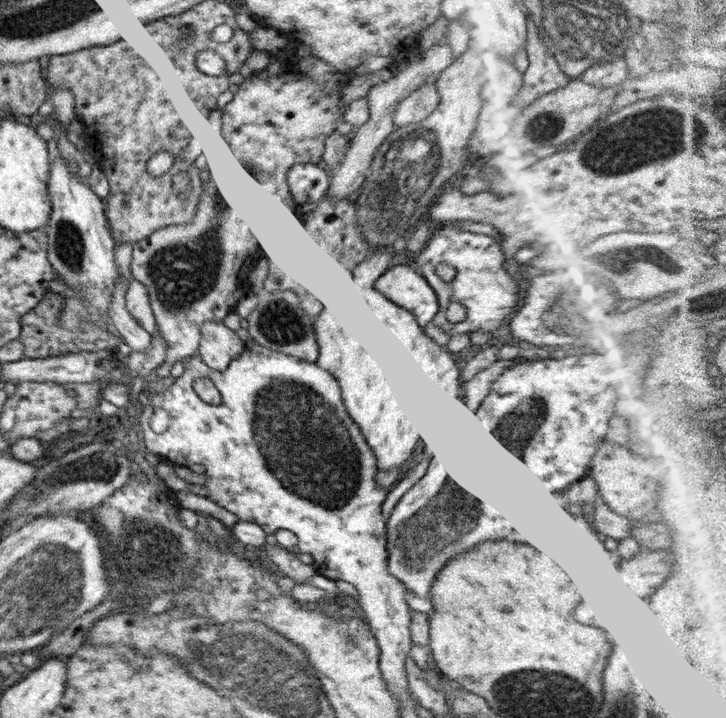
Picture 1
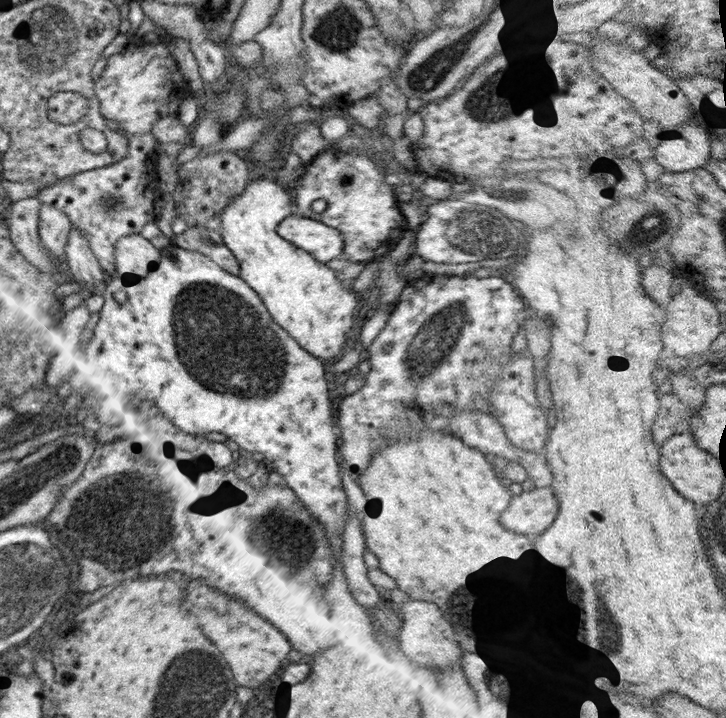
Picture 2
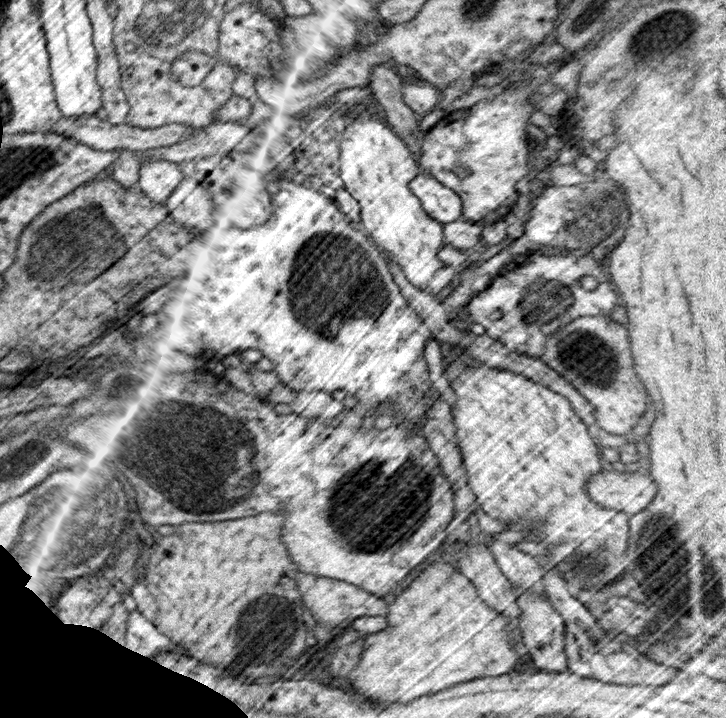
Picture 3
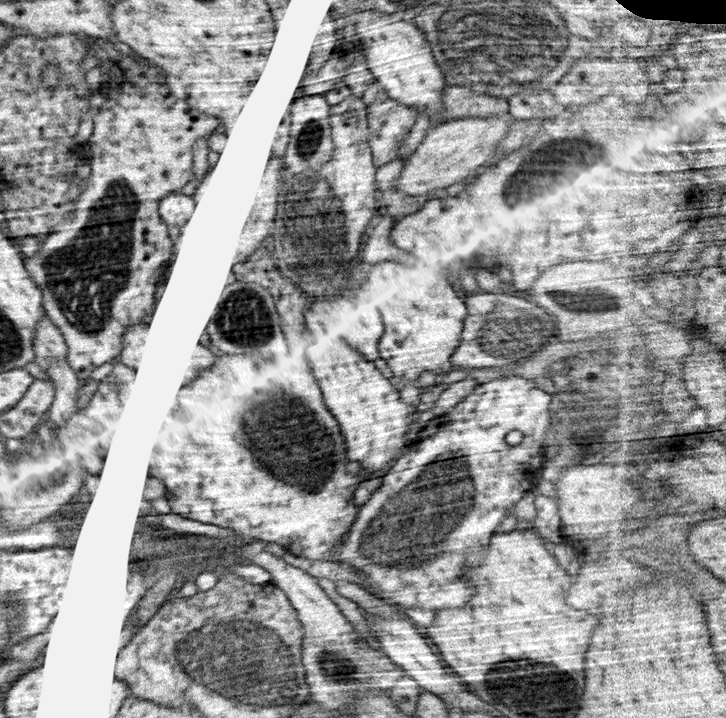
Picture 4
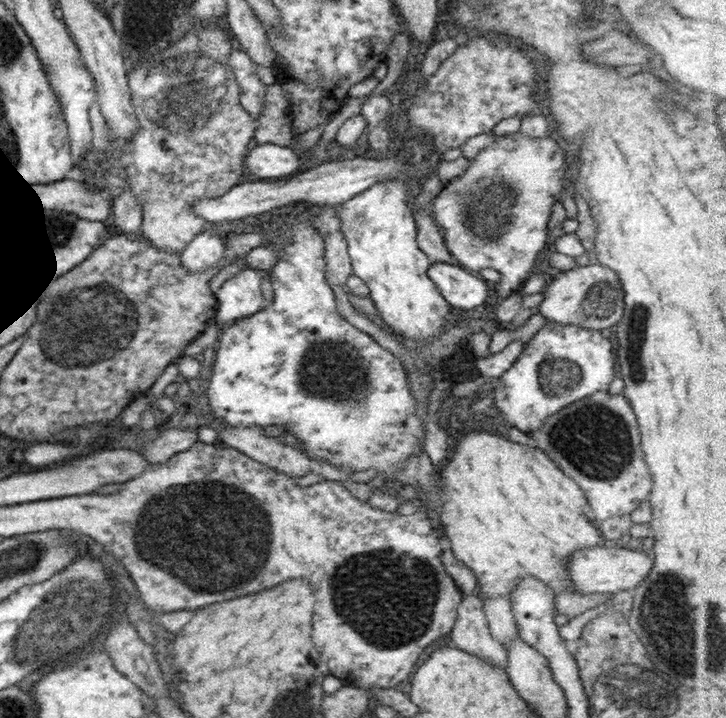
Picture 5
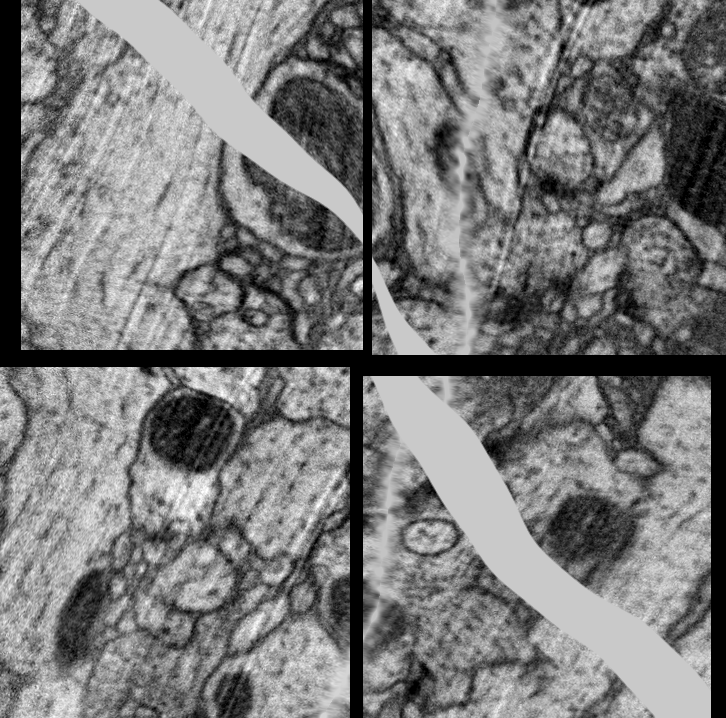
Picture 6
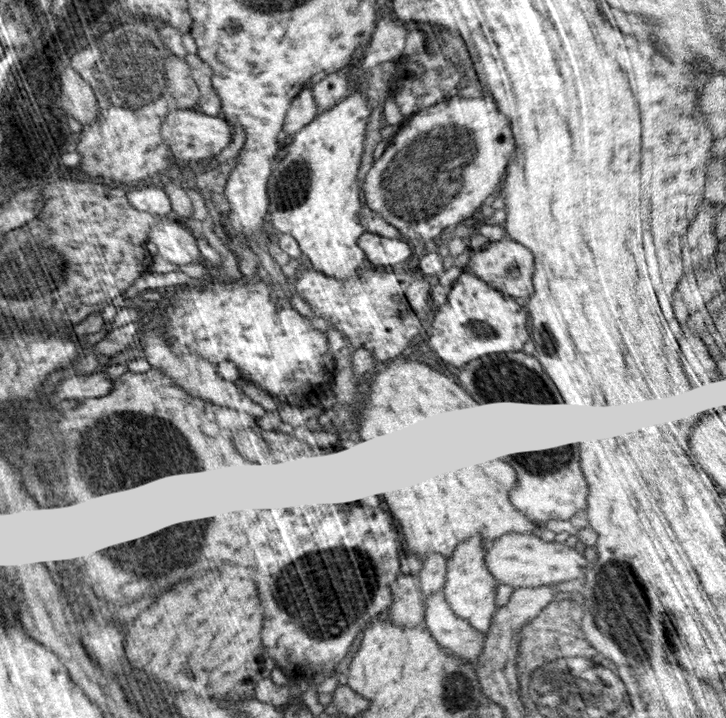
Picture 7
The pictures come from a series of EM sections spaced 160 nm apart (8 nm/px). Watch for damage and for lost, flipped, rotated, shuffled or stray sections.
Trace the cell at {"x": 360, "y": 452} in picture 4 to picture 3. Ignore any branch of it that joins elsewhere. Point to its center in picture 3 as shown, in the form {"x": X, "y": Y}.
{"x": 376, "y": 168}

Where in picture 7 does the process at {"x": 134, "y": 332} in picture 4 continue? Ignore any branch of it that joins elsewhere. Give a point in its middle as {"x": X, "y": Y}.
{"x": 178, "y": 247}

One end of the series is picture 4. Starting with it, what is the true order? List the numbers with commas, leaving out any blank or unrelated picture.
4, 1, 2, 3, 5, 7, 6

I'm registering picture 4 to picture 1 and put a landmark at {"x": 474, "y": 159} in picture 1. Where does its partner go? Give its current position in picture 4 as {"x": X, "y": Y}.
{"x": 375, "y": 186}

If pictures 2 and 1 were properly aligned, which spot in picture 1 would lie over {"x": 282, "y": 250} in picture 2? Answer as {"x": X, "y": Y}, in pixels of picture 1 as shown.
{"x": 387, "y": 301}

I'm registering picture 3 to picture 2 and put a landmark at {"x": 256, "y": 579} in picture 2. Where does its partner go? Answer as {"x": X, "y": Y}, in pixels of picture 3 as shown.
{"x": 342, "y": 534}

